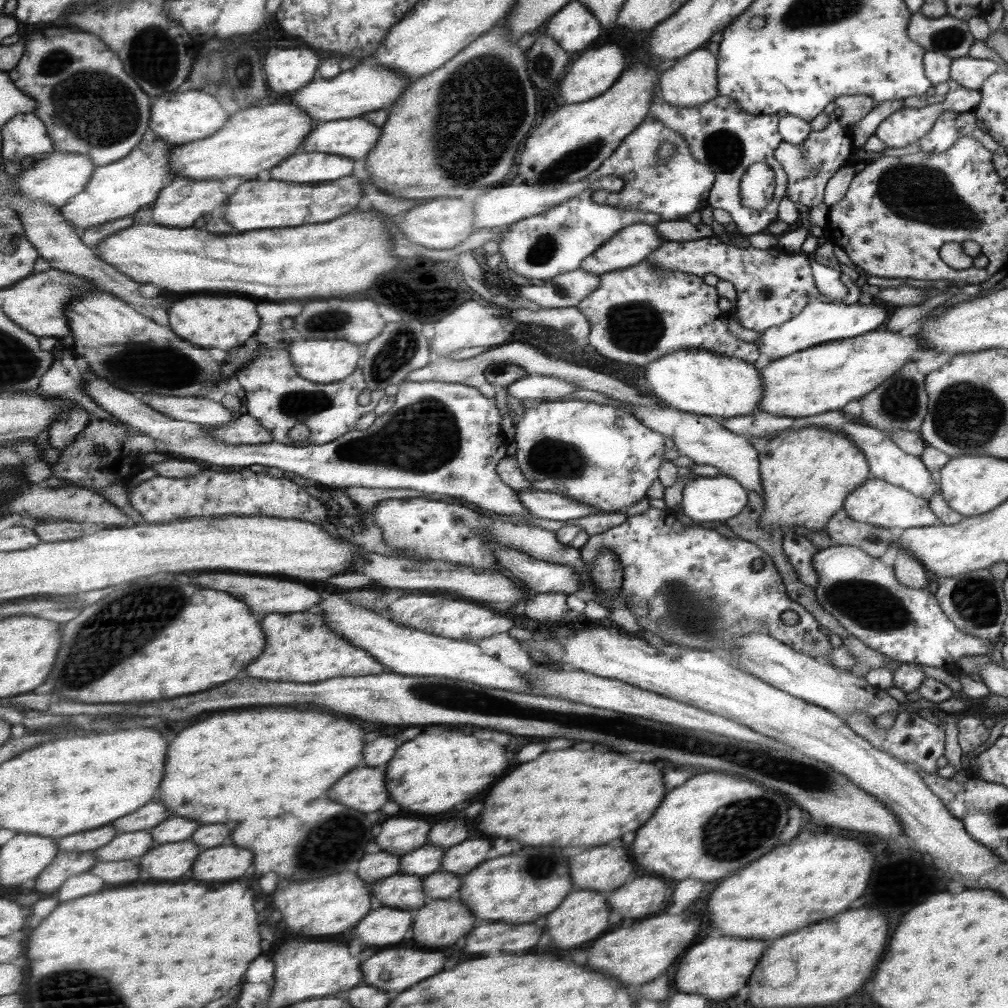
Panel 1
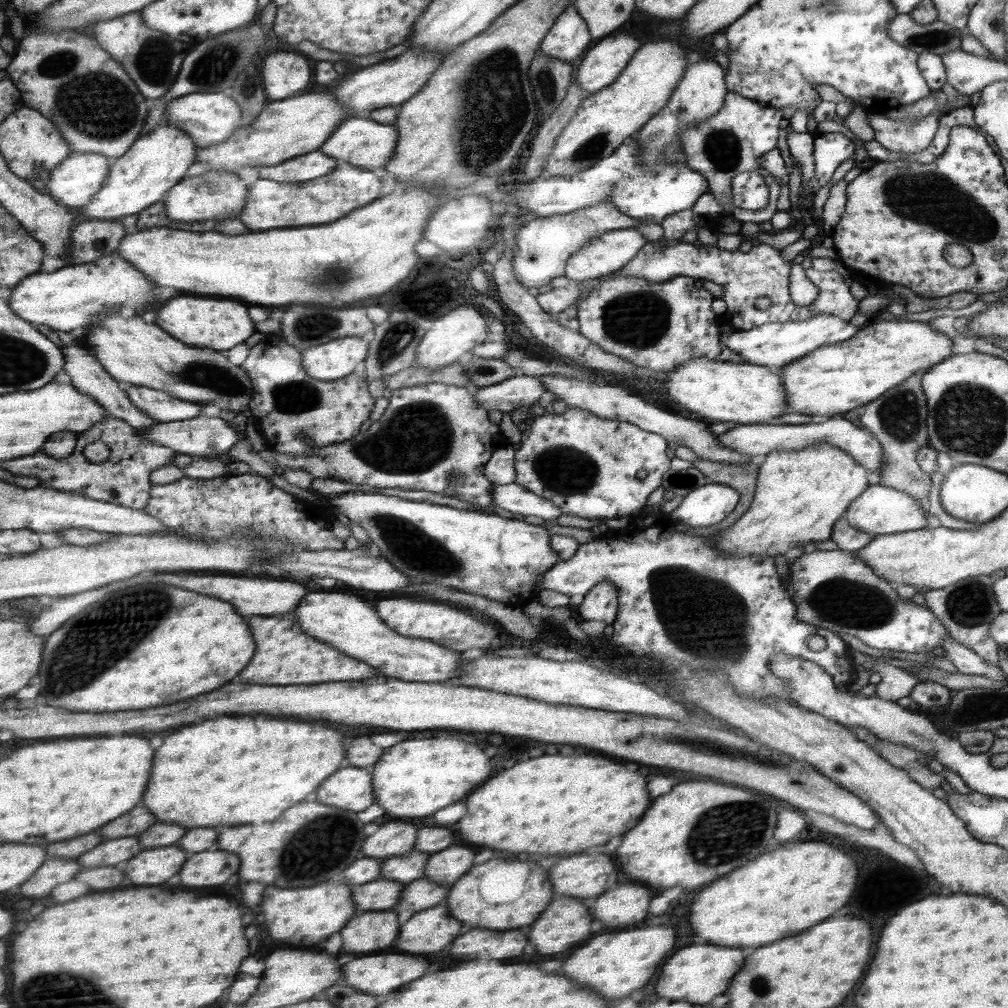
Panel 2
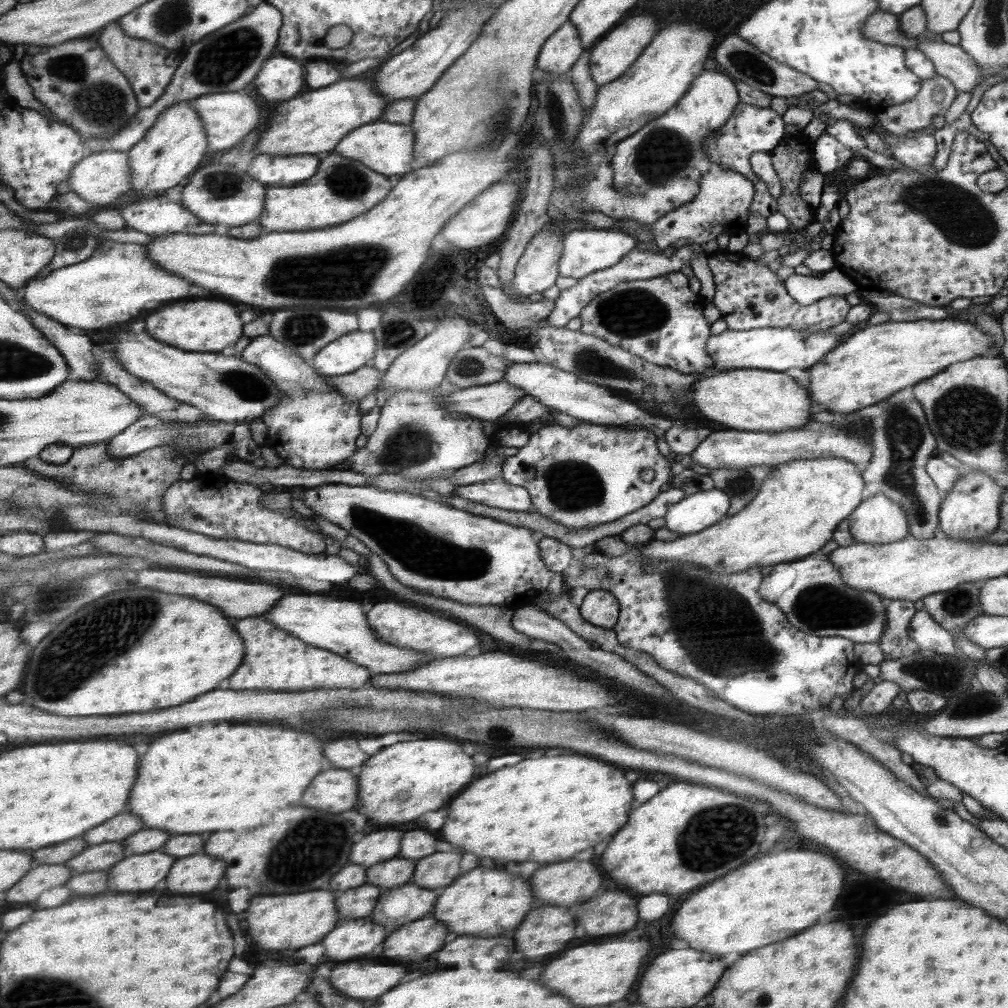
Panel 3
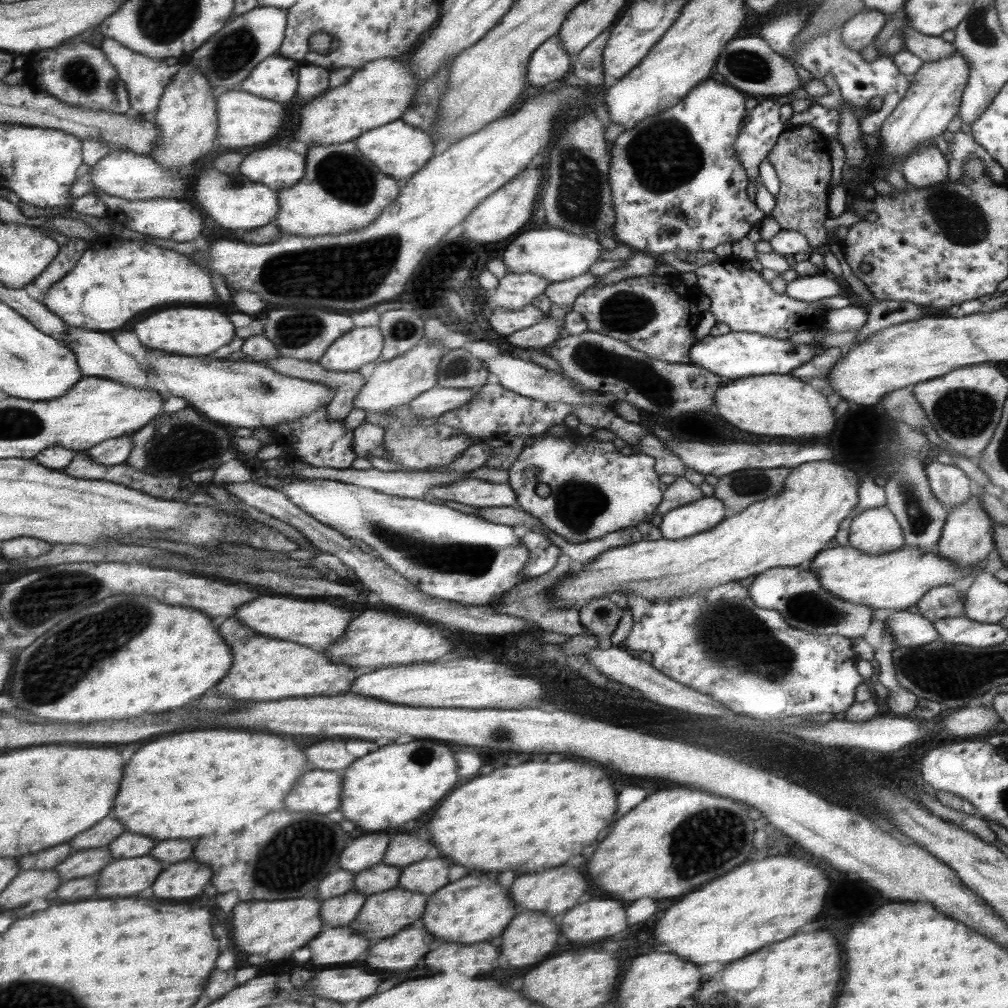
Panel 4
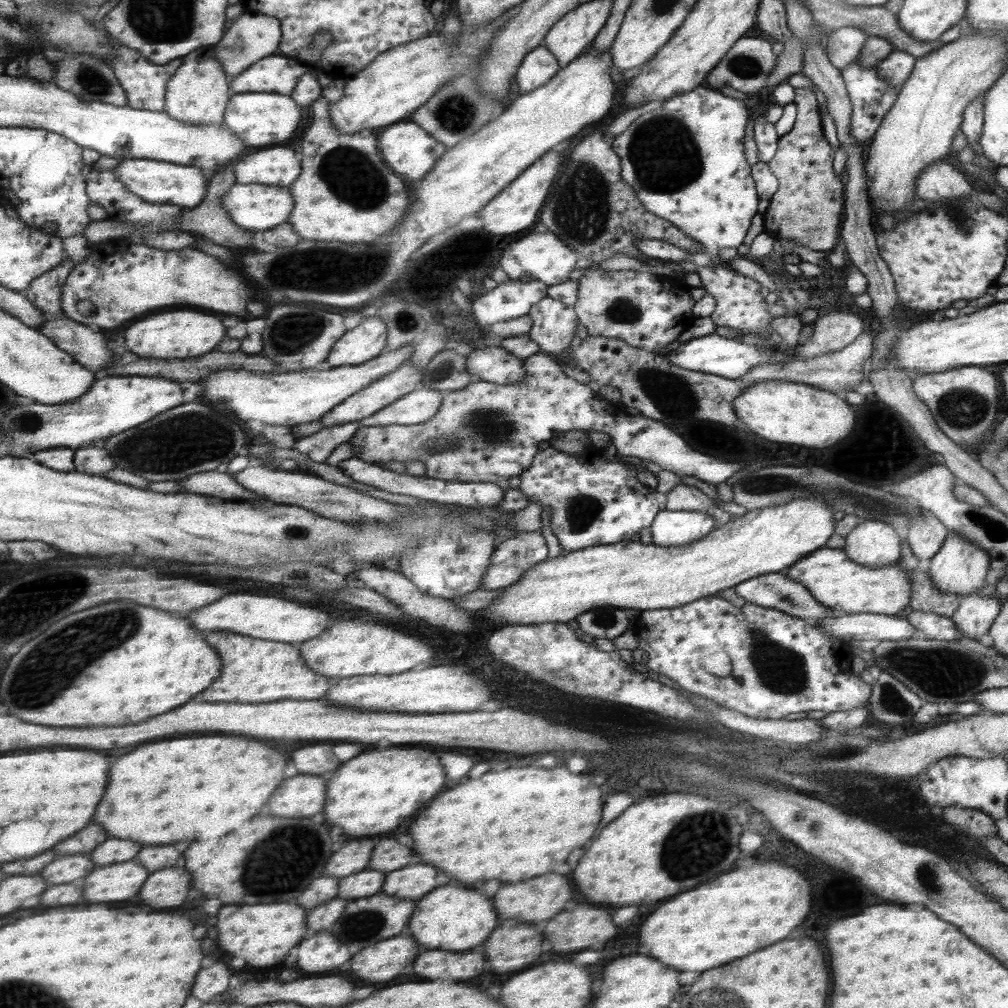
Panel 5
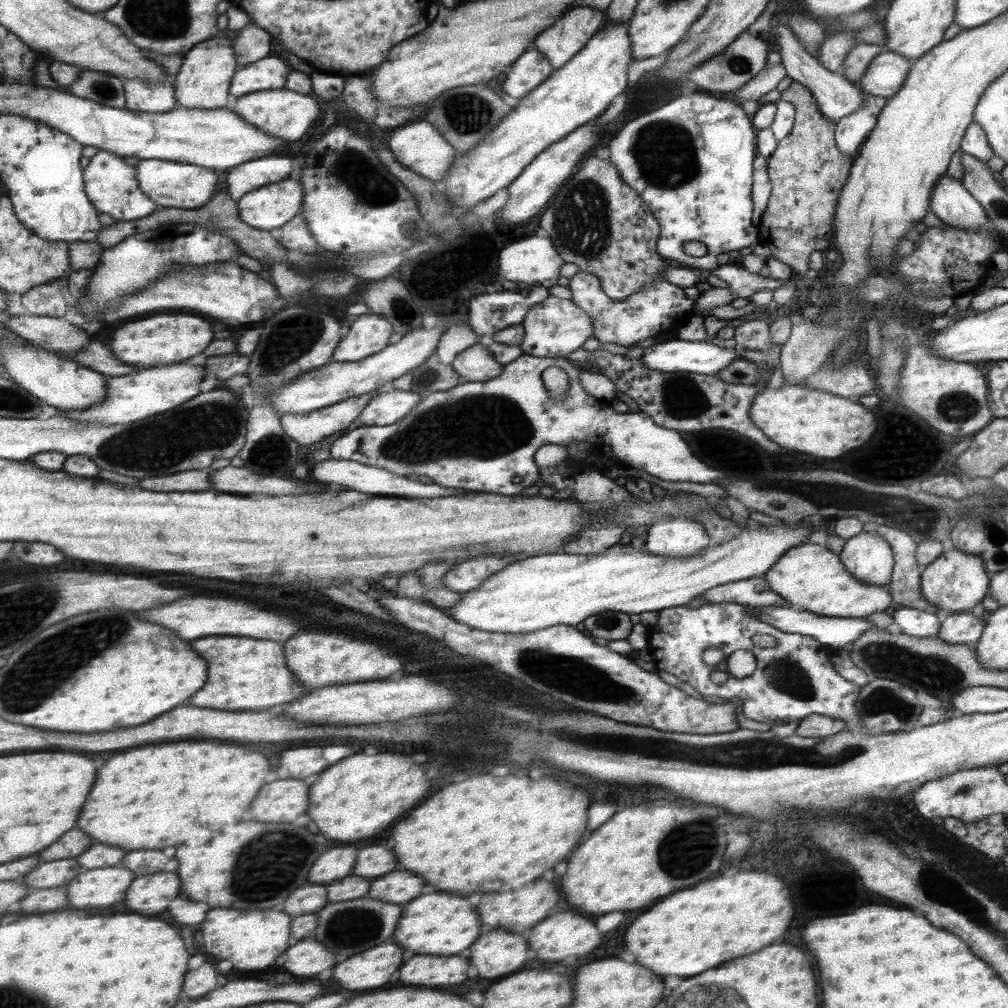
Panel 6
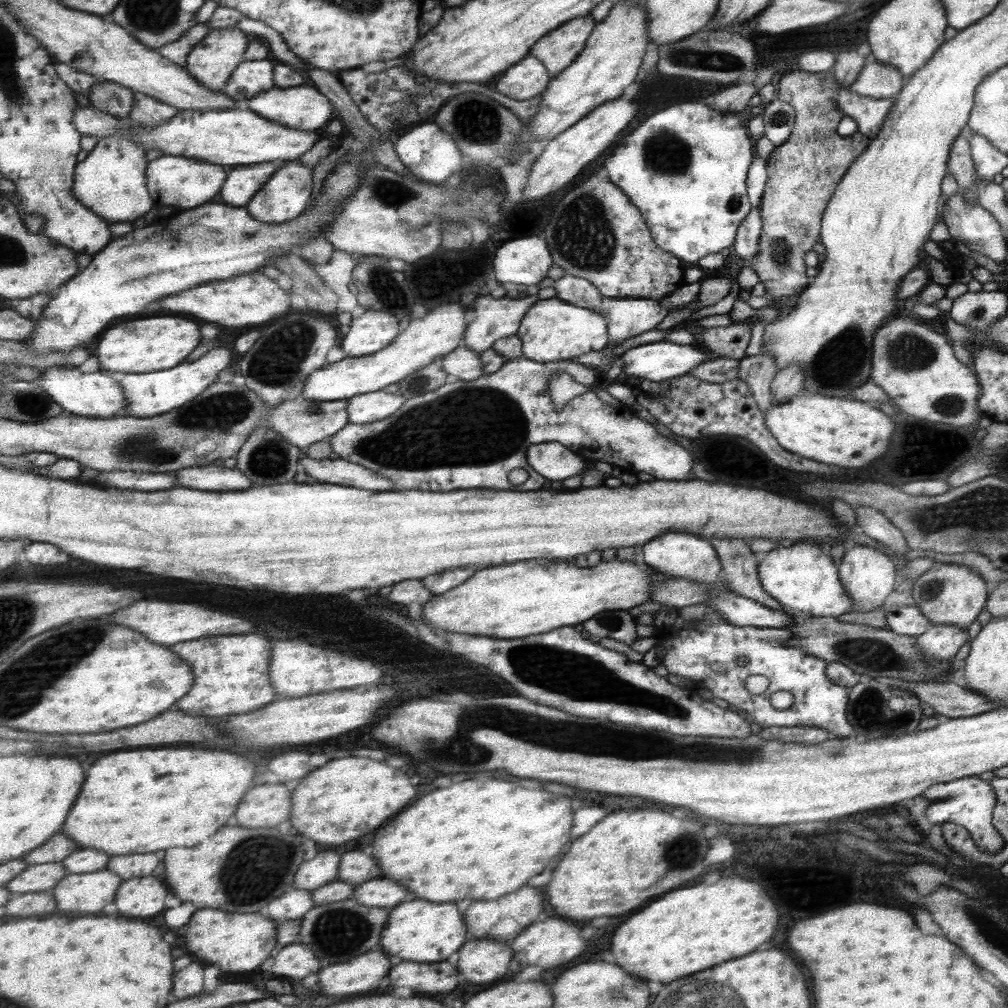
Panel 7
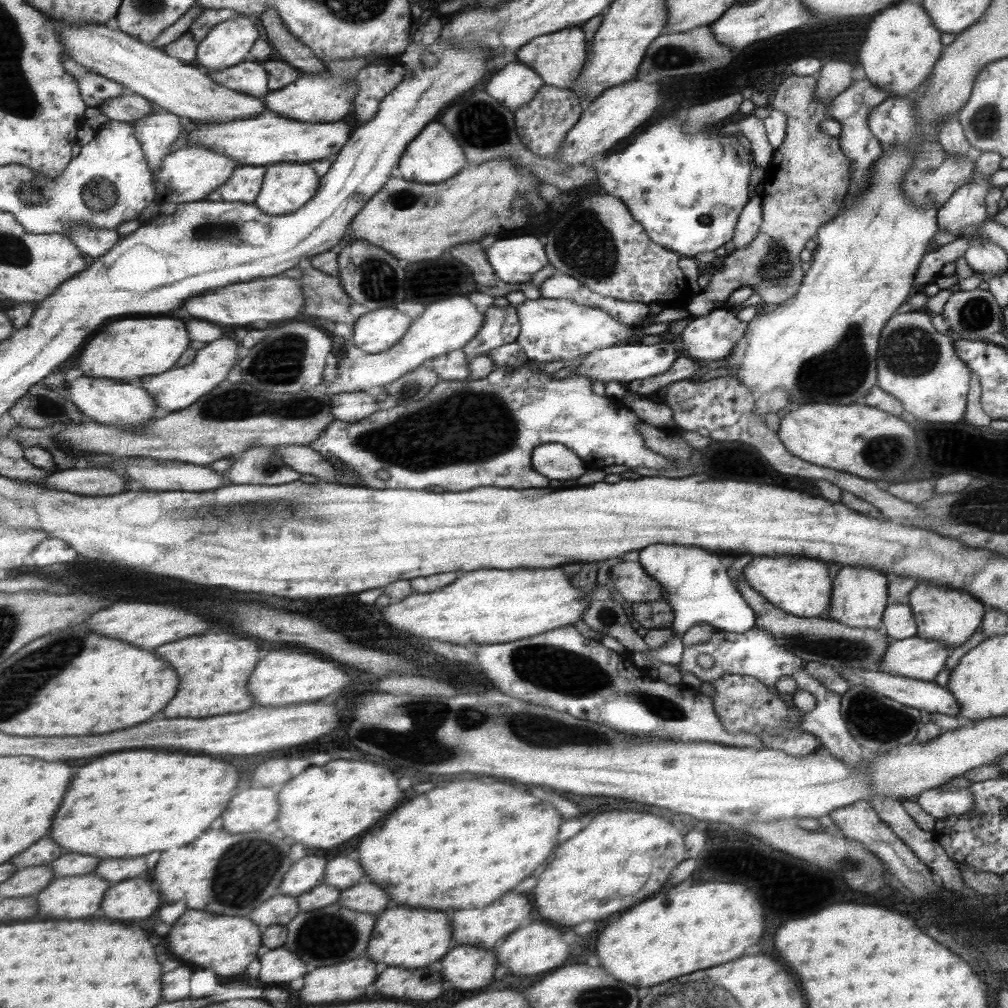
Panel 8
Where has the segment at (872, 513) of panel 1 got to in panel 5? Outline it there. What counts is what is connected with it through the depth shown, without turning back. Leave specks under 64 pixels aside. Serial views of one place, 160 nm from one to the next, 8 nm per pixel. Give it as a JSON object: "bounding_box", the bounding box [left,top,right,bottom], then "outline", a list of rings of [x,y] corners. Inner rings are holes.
{"bounding_box":[842,520,902,567],"outline":[[[865,520],[844,537],[842,550],[849,556],[851,562],[862,564],[863,567],[885,567],[901,559],[901,540],[902,536],[889,523]]]}

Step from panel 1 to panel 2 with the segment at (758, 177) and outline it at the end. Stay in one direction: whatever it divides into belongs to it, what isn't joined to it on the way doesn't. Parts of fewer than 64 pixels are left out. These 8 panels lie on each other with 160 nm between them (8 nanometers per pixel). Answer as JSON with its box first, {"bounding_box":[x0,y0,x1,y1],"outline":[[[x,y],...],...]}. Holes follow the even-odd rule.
{"bounding_box":[730,172,768,211],"outline":[[[762,172],[739,173],[731,181],[730,203],[737,209],[752,211],[762,209],[767,204],[768,183]]]}

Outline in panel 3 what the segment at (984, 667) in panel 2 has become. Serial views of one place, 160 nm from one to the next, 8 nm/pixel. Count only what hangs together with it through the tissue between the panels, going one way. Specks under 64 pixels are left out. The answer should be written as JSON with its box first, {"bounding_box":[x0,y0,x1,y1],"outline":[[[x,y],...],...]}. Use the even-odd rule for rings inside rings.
{"bounding_box":[908,609,957,654],"outline":[[[923,609],[915,611],[908,624],[908,635],[919,651],[933,651],[937,654],[957,654],[955,642]]]}

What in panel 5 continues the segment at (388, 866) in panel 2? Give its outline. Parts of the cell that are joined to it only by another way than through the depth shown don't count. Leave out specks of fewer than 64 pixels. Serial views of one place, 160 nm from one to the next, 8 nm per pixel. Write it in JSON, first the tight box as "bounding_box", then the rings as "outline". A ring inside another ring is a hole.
{"bounding_box":[338,870,385,901],"outline":[[[365,870],[365,872],[355,874],[355,876],[349,875],[347,878],[340,878],[338,898],[349,901],[367,898],[367,896],[377,894],[383,884],[385,884],[385,874],[383,872]]]}

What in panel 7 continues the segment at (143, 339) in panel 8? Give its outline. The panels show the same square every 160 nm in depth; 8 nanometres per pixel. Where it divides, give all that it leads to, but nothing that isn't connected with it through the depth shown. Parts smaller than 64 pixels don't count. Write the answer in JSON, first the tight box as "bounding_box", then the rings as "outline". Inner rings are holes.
{"bounding_box":[97,316,201,374],"outline":[[[155,316],[143,320],[131,320],[117,328],[107,330],[97,346],[100,370],[124,372],[126,374],[141,374],[169,370],[177,364],[185,362],[185,358],[201,344],[201,330],[199,324],[183,318],[173,316]]]}

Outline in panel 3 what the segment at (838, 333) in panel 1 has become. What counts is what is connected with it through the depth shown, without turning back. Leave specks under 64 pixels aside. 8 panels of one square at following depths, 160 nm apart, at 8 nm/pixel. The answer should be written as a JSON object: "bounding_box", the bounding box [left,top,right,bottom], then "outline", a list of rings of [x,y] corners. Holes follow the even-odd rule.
{"bounding_box":[705,328,840,373],"outline":[[[754,328],[751,330],[725,329],[711,335],[705,349],[713,358],[713,368],[717,371],[731,369],[757,369],[784,373],[789,368],[808,370],[817,364],[835,347],[840,336],[823,331],[791,330],[790,328]]]}

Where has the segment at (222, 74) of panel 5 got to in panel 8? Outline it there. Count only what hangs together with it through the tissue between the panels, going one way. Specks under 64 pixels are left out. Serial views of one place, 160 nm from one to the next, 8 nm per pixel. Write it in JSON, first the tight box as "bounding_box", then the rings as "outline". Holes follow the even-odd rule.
{"bounding_box":[199,15,261,71],"outline":[[[241,15],[218,24],[200,42],[199,64],[209,71],[220,71],[237,66],[249,59],[261,32],[251,16]]]}

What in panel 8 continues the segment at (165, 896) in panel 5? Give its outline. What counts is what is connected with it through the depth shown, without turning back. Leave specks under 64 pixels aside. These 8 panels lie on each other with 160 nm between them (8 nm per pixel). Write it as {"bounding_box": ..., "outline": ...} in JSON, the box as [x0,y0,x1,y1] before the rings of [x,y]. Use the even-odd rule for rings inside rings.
{"bounding_box":[103,878,159,920],"outline":[[[143,878],[119,882],[119,886],[113,886],[103,900],[105,916],[117,920],[125,920],[125,916],[127,920],[145,920],[159,908],[159,892],[153,892],[153,886]]]}

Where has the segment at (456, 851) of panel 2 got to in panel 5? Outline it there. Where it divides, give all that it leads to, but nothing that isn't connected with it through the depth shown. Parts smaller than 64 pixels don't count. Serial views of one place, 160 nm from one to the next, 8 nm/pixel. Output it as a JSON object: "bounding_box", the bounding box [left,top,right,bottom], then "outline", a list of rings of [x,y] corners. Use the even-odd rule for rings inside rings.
{"bounding_box":[383,864,437,900],"outline":[[[417,864],[387,874],[383,892],[395,894],[397,898],[421,900],[435,888],[435,882],[437,882],[437,868],[427,864]]]}

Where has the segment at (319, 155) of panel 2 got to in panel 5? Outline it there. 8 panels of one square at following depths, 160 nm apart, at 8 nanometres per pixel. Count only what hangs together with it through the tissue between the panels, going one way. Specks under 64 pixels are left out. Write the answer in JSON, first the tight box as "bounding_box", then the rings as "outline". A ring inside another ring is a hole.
{"bounding_box":[235,148,302,187],"outline":[[[269,148],[257,154],[245,156],[243,162],[235,168],[239,184],[264,184],[267,186],[291,187],[302,173],[302,161],[297,160],[297,152],[291,148]]]}

